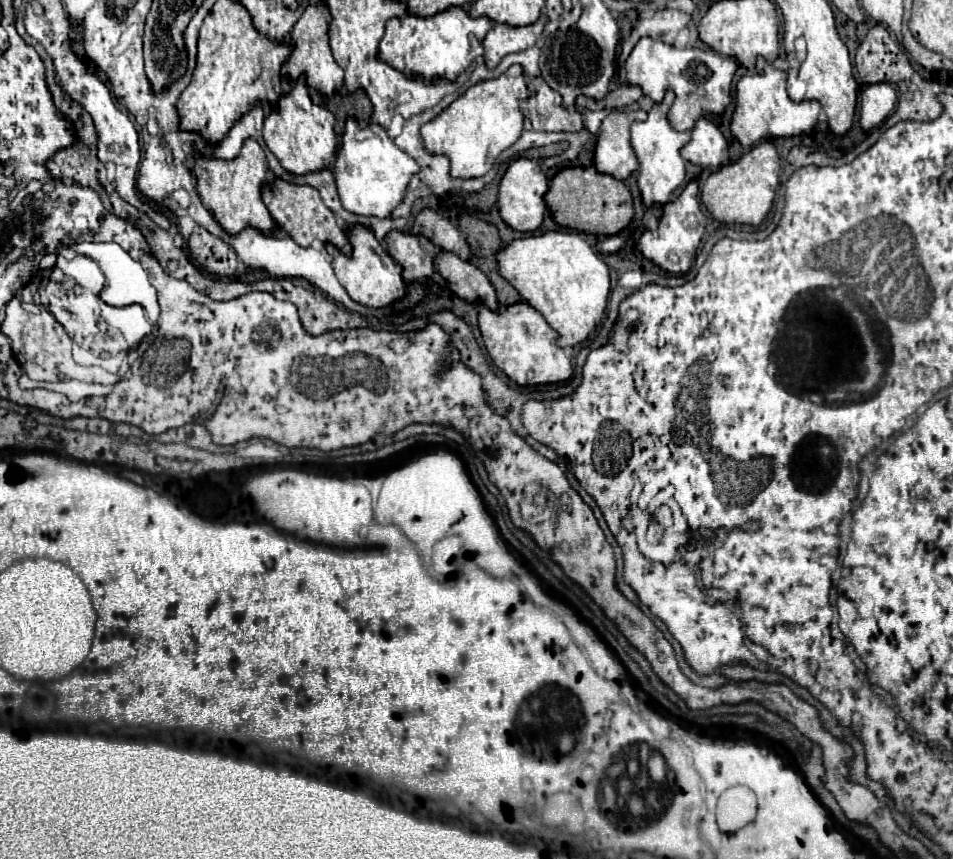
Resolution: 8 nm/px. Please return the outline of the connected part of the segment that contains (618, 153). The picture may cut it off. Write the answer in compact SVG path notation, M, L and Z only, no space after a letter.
M614 110L606 116L594 154L598 172L610 174L616 180L626 180L632 172L638 170L638 160L630 146L630 124L634 120L646 120L646 116L648 114L644 110Z

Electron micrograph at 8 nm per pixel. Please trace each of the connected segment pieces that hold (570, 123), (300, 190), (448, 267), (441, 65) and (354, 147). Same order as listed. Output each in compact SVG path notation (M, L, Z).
M532 78L528 82L528 90L532 94L528 102L528 114L523 109L523 114L528 118L534 130L544 132L580 132L583 128L581 114L576 110L562 108L562 96L554 92L542 78Z
M276 180L274 184L268 184L264 186L262 190L262 198L264 198L264 204L268 206L272 218L278 222L278 226L282 230L286 230L296 244L308 248L314 238L318 238L320 242L328 242L328 244L334 244L344 256L350 256L352 254L352 246L350 246L350 240L348 240L348 234L338 226L336 222L336 216L332 214L330 208L324 206L322 198L320 198L320 192L312 186L296 186L296 184L288 184L288 182L282 182L282 180Z
M440 252L434 264L440 276L446 280L448 288L456 292L462 300L470 304L482 302L492 312L498 312L496 290L490 284L490 280L480 272L478 266L460 260L456 254L446 254L446 252Z
M448 8L430 18L418 18L406 14L400 18L392 18L386 24L386 34L380 40L378 58L402 72L406 78L414 80L450 80L454 82L470 64L482 56L482 40L486 32L492 28L488 18L470 18L464 8Z
M346 122L346 132L334 160L336 188L340 202L348 212L358 216L390 218L392 210L404 200L410 178L420 170L420 166L388 138L382 126L370 124L368 130L370 136L366 140L356 140L358 122Z

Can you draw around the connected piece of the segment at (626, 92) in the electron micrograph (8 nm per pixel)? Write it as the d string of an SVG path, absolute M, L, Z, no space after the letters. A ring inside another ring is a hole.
M620 86L612 92L608 92L602 100L602 106L604 108L624 108L624 106L630 106L634 104L638 98L642 96L642 90L638 86Z

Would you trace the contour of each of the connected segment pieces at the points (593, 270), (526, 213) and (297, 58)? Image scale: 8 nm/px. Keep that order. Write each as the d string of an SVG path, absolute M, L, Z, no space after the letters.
M550 231L542 236L520 238L498 252L498 272L522 294L522 300L536 308L544 320L558 332L558 346L568 348L584 342L602 320L610 294L608 266L596 256L590 244L576 231Z
M518 158L514 160L506 174L502 176L500 182L500 192L498 192L498 210L502 220L518 230L518 232L532 232L542 224L544 212L546 212L546 202L544 202L544 194L548 190L546 184L546 176L540 170L540 164L536 160L528 160L528 158Z
M324 4L308 6L292 28L292 34L290 34L292 52L286 64L282 66L282 78L288 76L290 80L298 80L300 76L306 76L306 86L314 88L316 92L324 96L332 96L334 90L338 90L344 80L344 70L334 62L330 46L328 46L328 36L326 36L328 22L330 22L330 12L326 10Z

